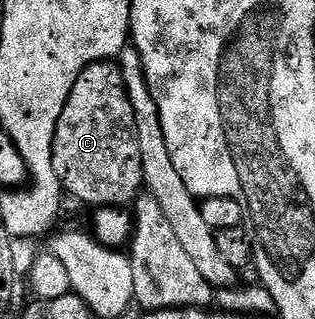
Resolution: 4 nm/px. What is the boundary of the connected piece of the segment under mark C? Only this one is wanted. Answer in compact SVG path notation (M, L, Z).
M118 62L91 63L77 77L69 93L69 101L65 101L65 109L61 109L61 117L57 121L53 141L53 170L57 172L64 192L70 198L72 195L83 203L92 203L95 209L126 208L144 190L141 145L137 145L135 114Z

